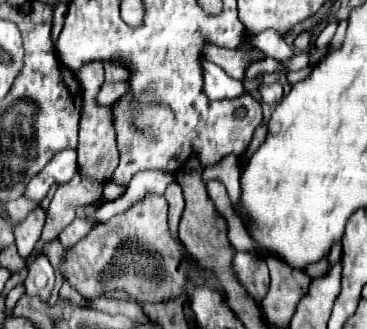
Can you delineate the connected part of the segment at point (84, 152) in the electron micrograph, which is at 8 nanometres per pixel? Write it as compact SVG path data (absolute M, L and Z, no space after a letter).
M82 65L76 73L82 91L82 109L78 135L78 165L80 173L98 181L106 181L118 163L116 151L116 135L114 135L113 115L110 106L100 106L96 101L98 89L104 83L102 65Z

